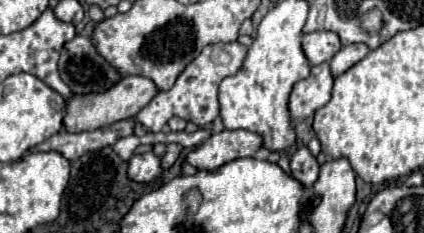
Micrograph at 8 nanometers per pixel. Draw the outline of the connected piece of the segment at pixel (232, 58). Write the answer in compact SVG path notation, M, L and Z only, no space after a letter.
M229 42L229 44L211 44L207 46L187 68L185 72L177 78L175 86L167 92L159 92L137 116L135 120L147 128L147 132L161 132L161 128L173 118L179 116L183 120L191 120L197 126L211 124L219 116L219 100L217 100L217 88L223 78L233 76L239 72L247 56L247 46L239 42Z

